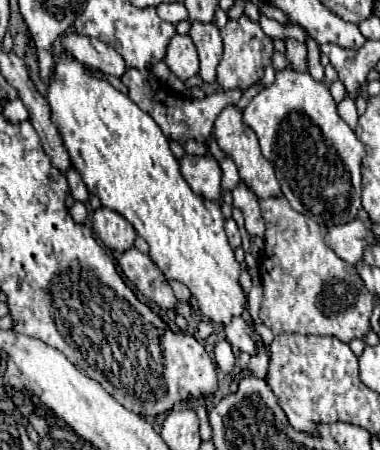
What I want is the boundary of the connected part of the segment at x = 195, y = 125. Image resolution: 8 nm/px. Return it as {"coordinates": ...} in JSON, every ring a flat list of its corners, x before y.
{"coordinates":[[128,68,124,72,124,76,120,78,124,82,124,86,128,88,128,96,144,110,148,112,154,122,162,128,162,132,170,138,170,140,180,140,180,144,184,146,186,140,196,140,196,142,202,142,202,144,208,144,210,140,210,134,212,134,212,126,214,126,214,120,216,116,230,104,236,104,242,96,242,90,218,90,210,96,206,96,204,100,190,100,186,96,178,96,174,94,172,90,168,90,166,84,162,84,154,74,152,70,136,70,136,68]]}

